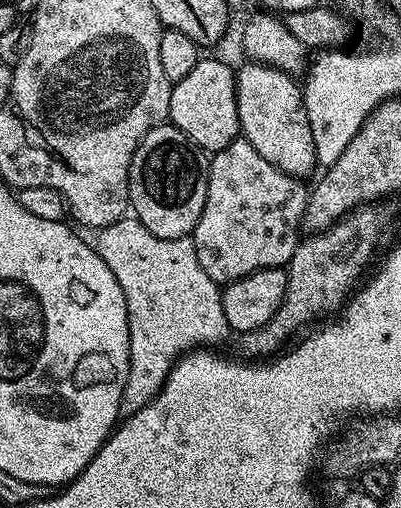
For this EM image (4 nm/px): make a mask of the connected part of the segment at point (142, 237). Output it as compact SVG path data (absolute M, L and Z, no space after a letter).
M124 218L113 222L109 226L98 229L99 244L97 243L97 251L99 257L105 262L105 266L109 266L109 270L113 270L113 278L117 278L117 286L121 286L121 290L125 294L125 306L127 307L127 321L129 322L129 374L125 378L125 390L121 394L121 406L119 407L120 417L126 418L137 414L137 410L141 410L154 396L161 390L161 386L167 380L171 368L175 365L176 360L180 356L192 351L203 350L208 346L219 346L226 336L229 336L229 329L225 322L225 306L223 305L223 294L220 285L213 282L213 278L209 278L209 274L205 274L205 270L201 270L201 262L197 262L197 250L195 249L195 241L191 236L182 236L176 240L169 238L157 238L157 234L153 234L139 220L134 218Z

